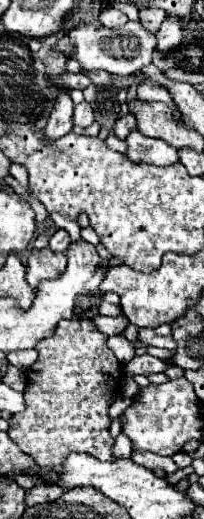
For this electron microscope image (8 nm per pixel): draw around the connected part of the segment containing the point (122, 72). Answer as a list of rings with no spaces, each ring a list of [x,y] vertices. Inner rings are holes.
[[[128,20],[124,26],[118,28],[92,28],[80,24],[68,34],[70,36],[64,36],[62,32],[58,34],[58,46],[56,46],[58,52],[76,58],[84,70],[106,70],[116,76],[130,76],[142,70],[142,66],[148,66],[152,62],[156,46],[156,34],[150,34],[140,22],[132,20]]]

